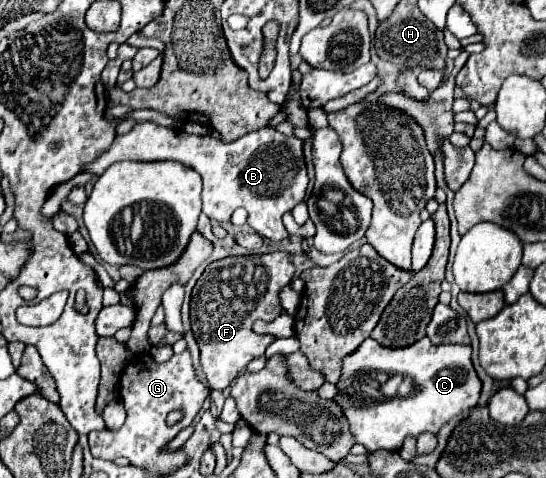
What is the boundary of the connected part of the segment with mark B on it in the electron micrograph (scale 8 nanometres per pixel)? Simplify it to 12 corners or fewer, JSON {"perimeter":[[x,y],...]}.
{"perimeter":[[156,123],[116,135],[86,171],[176,159],[202,213],[288,237],[308,187],[304,141],[262,127],[232,143]]}

